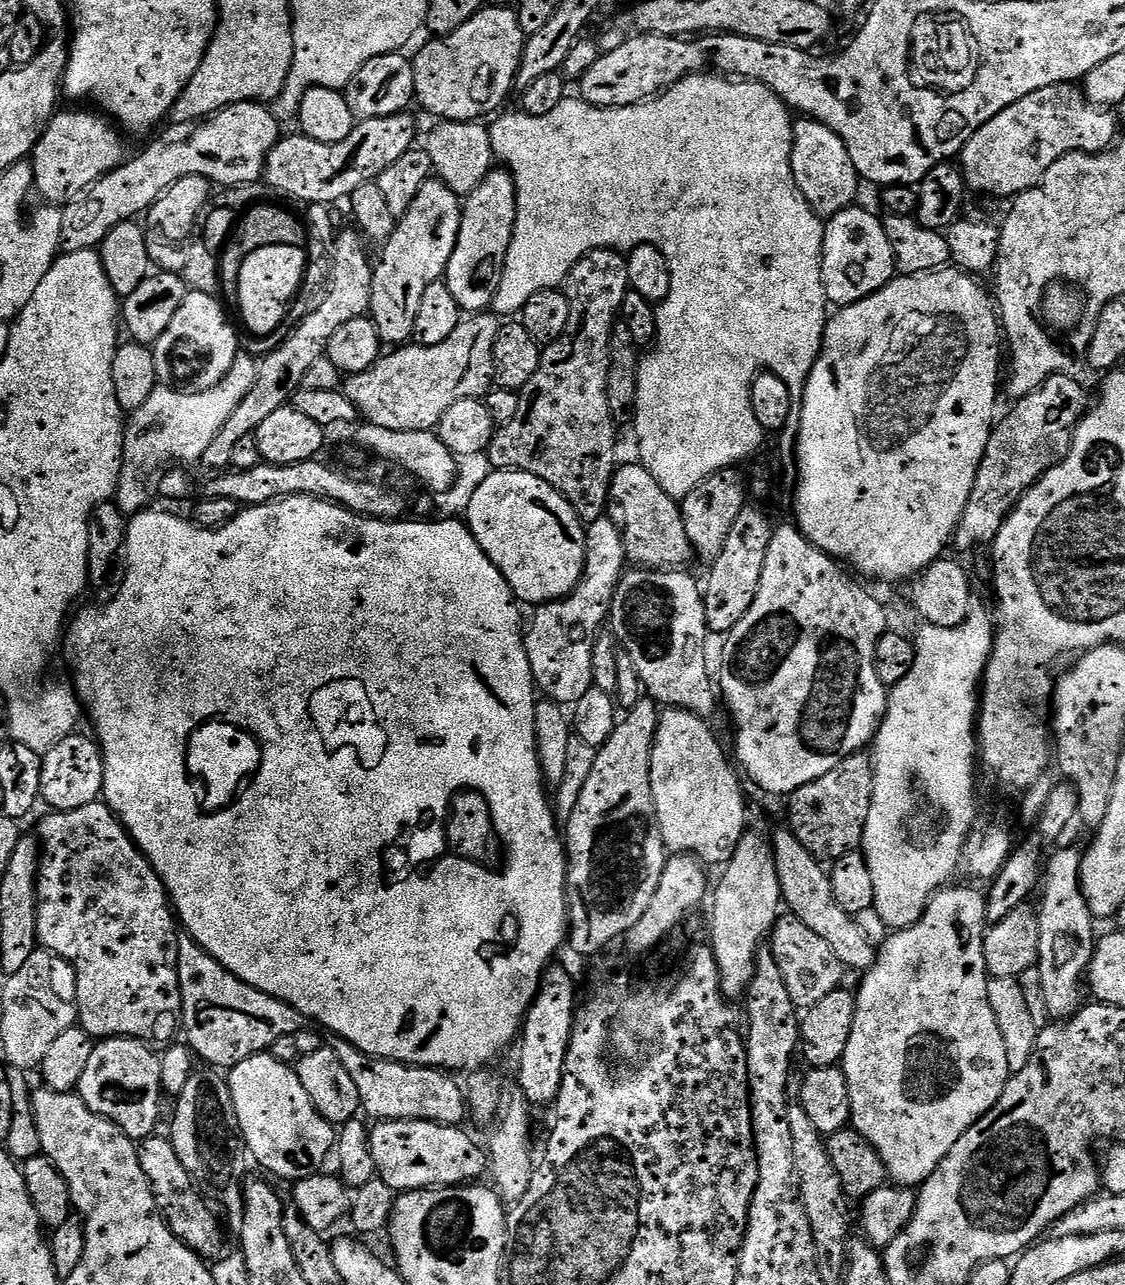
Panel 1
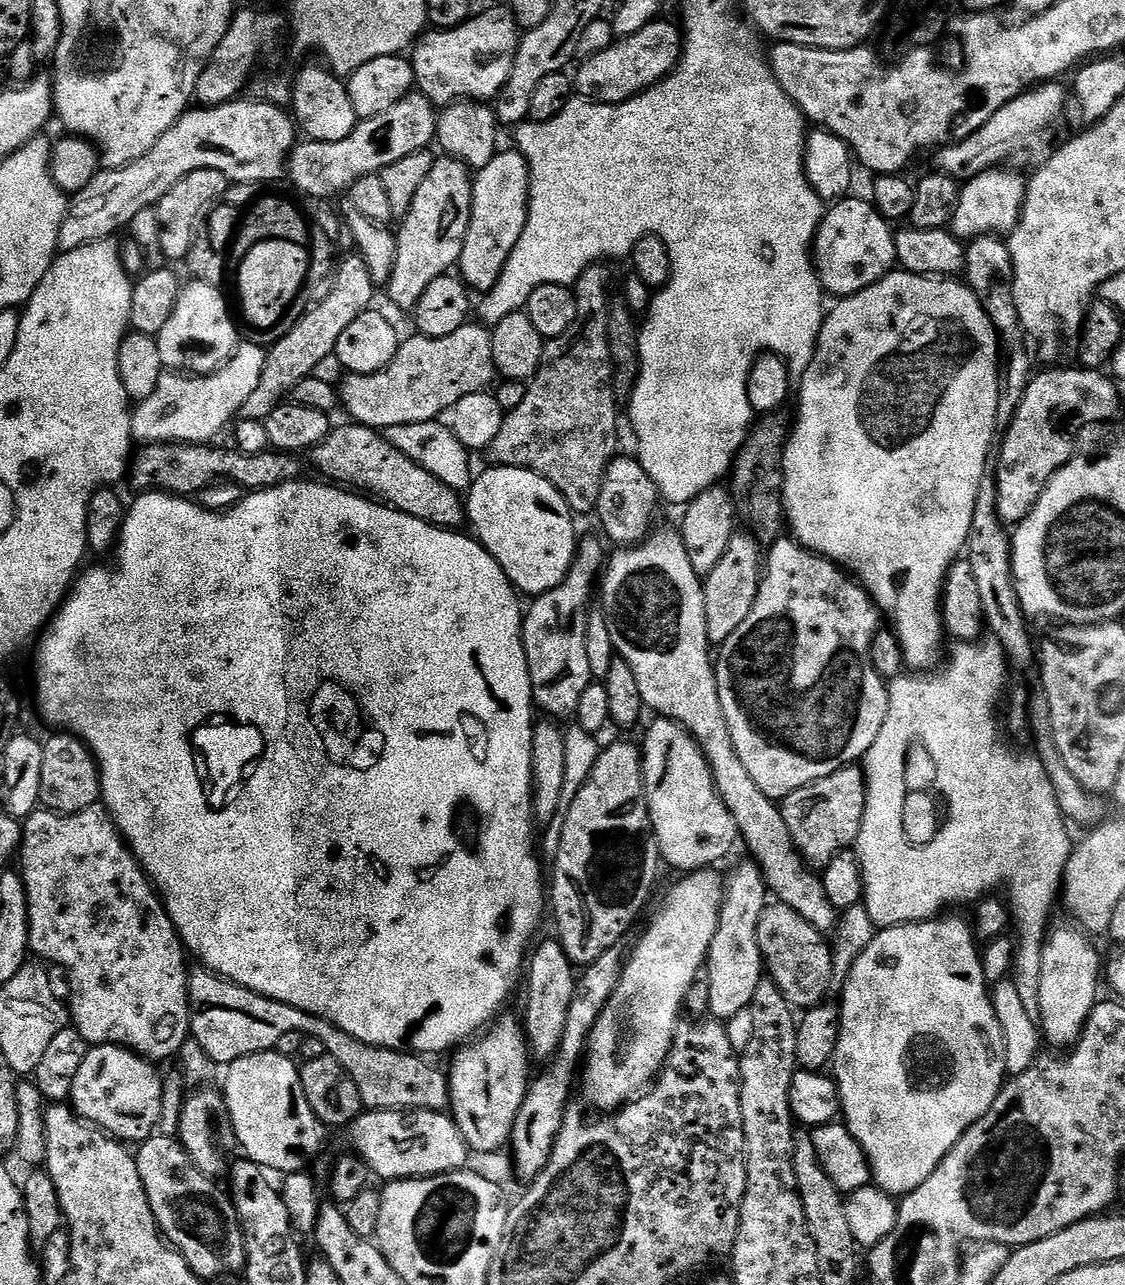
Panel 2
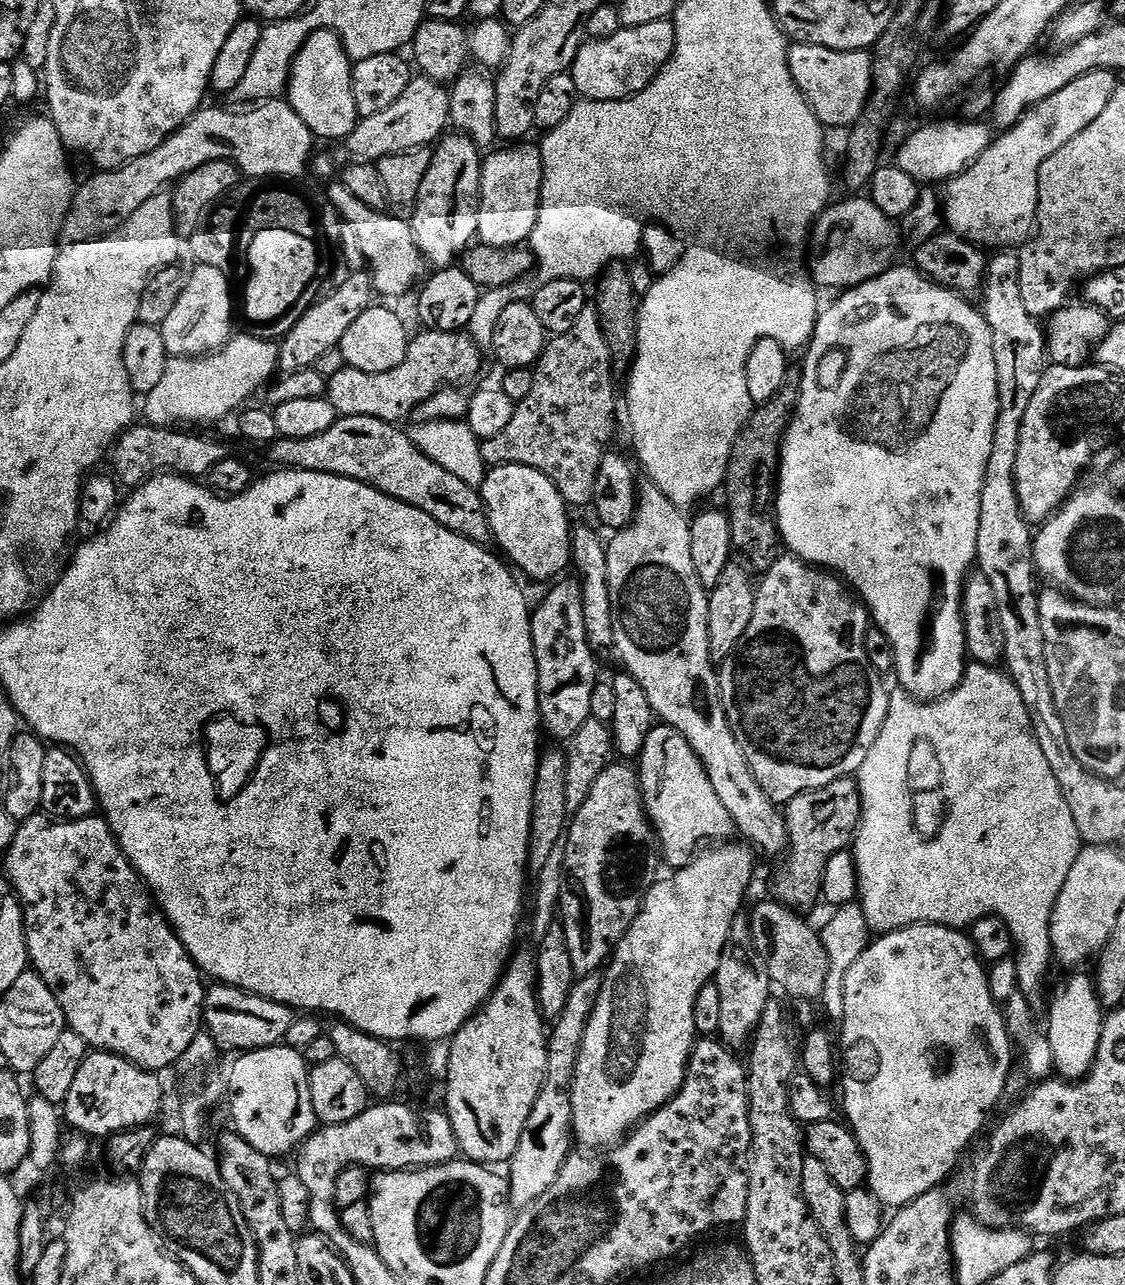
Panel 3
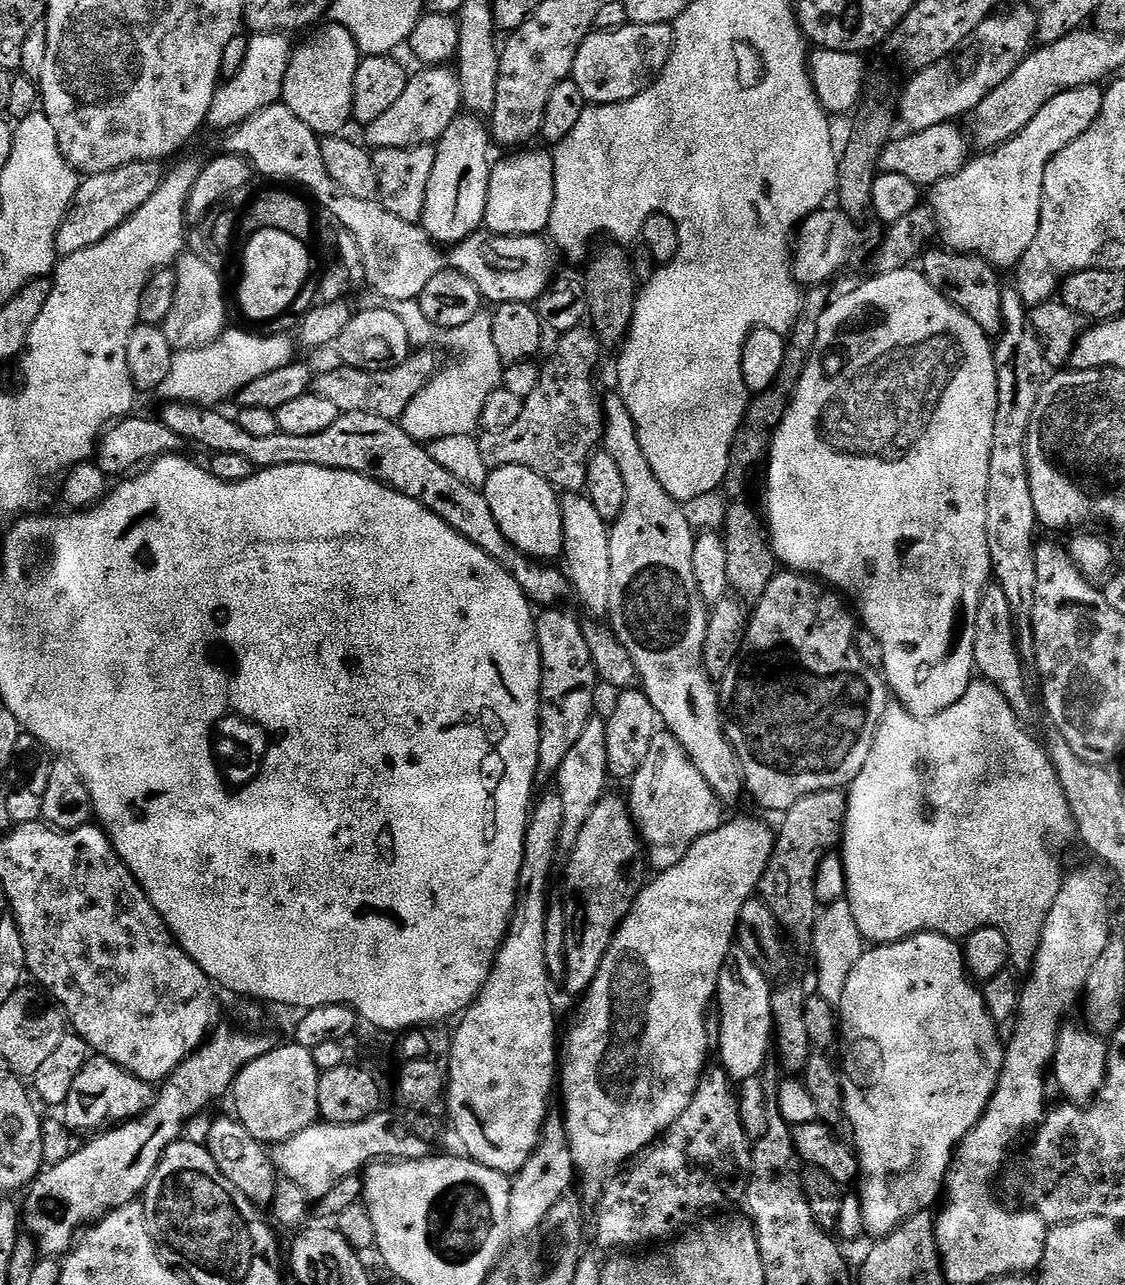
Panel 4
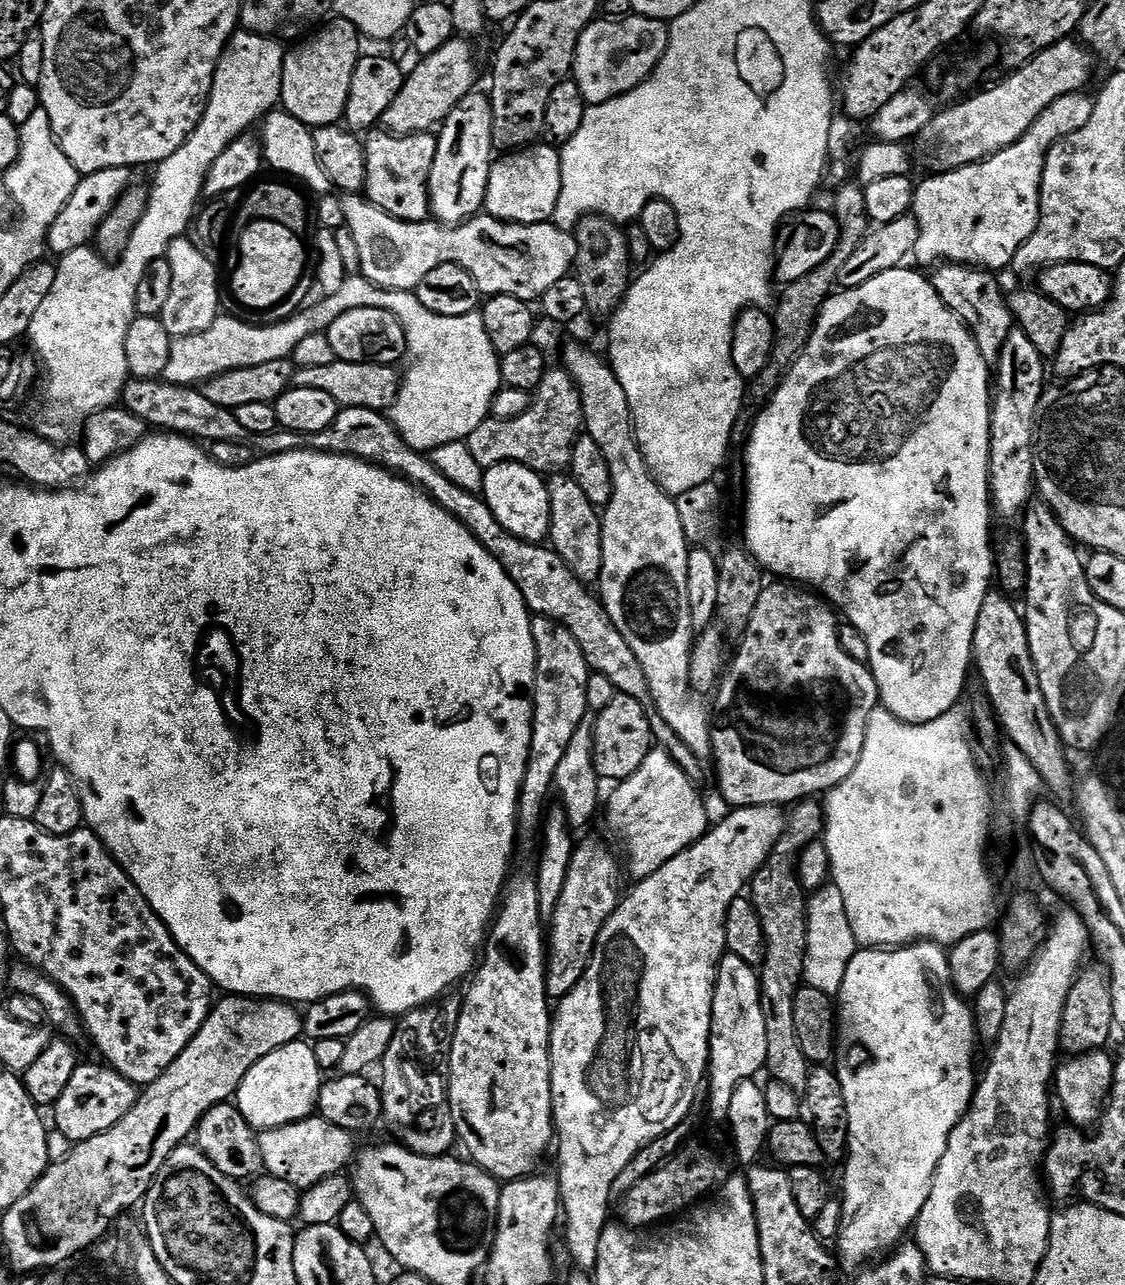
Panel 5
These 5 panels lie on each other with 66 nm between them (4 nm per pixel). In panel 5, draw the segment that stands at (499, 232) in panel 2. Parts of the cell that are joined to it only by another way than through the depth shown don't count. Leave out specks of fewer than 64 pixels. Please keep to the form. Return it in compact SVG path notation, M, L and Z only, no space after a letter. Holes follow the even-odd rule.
M537 142L527 148L501 155L490 170L486 186L484 208L487 215L495 220L504 220L507 224L547 224L556 215L558 194L562 194L562 162L560 153L551 143Z

